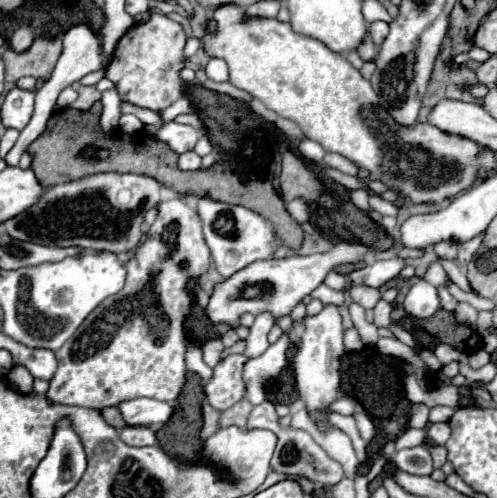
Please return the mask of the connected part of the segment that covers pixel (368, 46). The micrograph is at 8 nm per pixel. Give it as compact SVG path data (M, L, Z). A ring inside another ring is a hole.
M366 32L364 40L360 42L358 46L358 54L362 56L362 60L372 60L376 56L376 48L374 48L374 42L372 42L372 36Z

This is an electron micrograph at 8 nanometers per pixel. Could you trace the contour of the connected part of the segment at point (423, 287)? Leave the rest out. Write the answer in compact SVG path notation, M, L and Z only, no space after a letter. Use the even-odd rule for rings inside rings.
M424 280L416 282L410 288L410 292L406 294L402 306L414 318L432 316L440 308L440 302L438 302L438 296L436 296L436 288L432 284L428 284L428 282L424 282Z

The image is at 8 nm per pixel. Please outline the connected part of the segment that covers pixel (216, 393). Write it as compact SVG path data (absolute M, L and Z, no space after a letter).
M232 354L214 366L212 378L204 386L206 400L216 410L228 410L244 396L242 368L246 364L244 354Z

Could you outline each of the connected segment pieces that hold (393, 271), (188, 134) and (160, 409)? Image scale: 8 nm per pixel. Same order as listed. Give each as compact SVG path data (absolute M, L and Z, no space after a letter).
M402 258L392 260L376 260L372 264L366 264L364 268L358 268L348 274L352 286L368 286L368 288L382 288L388 280L400 274L404 268Z
M170 122L166 126L162 126L156 134L158 140L166 142L176 154L184 154L188 150L194 150L196 142L200 140L200 132L194 126L186 126L186 124L176 124Z
M134 398L134 400L124 400L116 406L124 418L126 424L130 426L156 426L168 422L172 416L172 406L168 402L152 400L152 398Z

